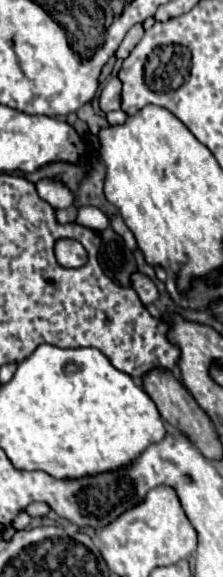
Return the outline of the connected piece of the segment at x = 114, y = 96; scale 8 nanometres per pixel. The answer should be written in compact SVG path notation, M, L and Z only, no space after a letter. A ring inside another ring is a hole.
M112 75L100 95L100 107L104 113L120 109L120 93L122 93L122 83L116 75Z

